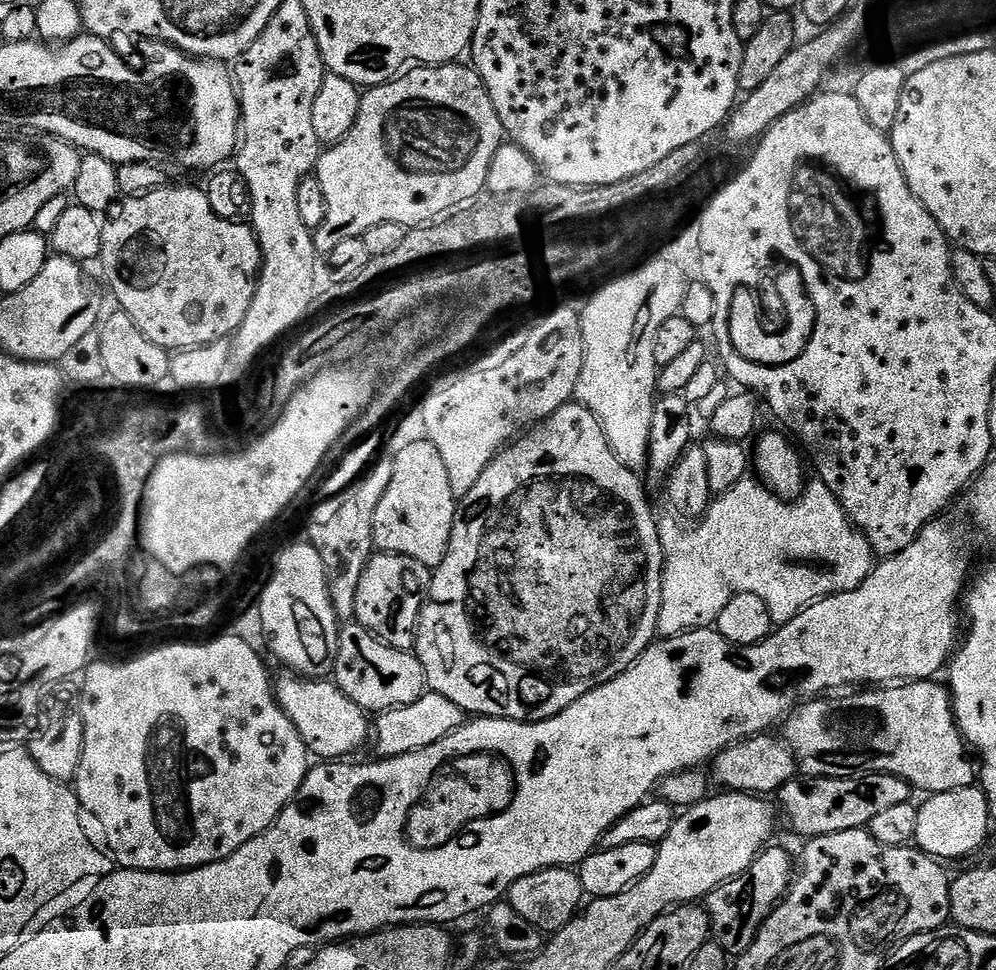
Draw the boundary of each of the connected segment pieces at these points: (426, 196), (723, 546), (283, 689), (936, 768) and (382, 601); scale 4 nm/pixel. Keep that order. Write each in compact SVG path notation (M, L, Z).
M453 62L416 66L408 70L413 72L405 71L386 84L369 87L361 95L354 126L338 143L325 147L316 163L314 175L322 186L322 194L326 194L324 225L314 232L317 253L334 250L346 238L364 237L371 228L386 222L400 224L405 230L429 225L487 189L494 154L505 143L506 133L479 72L462 65Z
M745 478L729 492L719 493L708 511L695 526L683 532L681 521L668 514L659 521L660 541L664 551L662 606L658 614L657 633L661 637L681 636L695 628L715 625L726 602L738 594L754 594L762 598L772 615L773 625L790 622L794 617L825 596L849 592L862 586L874 567L874 553L864 533L848 519L838 498L822 481L813 479L794 502L776 496L756 478Z
M284 674L281 680L275 681L276 701L282 706L282 710L294 722L302 742L308 747L313 757L324 762L336 762L341 758L348 758L351 752L356 752L364 743L370 740L370 720L364 709L359 708L331 679L310 680L295 674Z
M930 679L904 682L899 686L872 686L867 690L853 691L856 692L853 696L840 696L837 700L832 697L835 695L828 694L807 701L783 721L782 738L790 746L796 767L804 776L885 772L902 778L913 789L920 791L921 788L924 794L973 787L978 772L968 761L964 737L952 714L952 697L943 683L936 683L940 682Z
M377 551L366 562L362 578L358 580L355 623L361 624L367 632L374 633L382 643L403 652L412 652L416 647L422 596L416 593L415 586L408 581L416 571L418 565L409 556Z

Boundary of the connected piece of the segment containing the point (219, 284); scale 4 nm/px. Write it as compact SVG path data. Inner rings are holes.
M161 186L155 188L152 192L129 195L127 199L111 213L111 216L113 215L112 221L109 219L107 223L105 223L104 233L102 234L102 250L100 251L99 263L101 265L104 264L104 276L108 279L108 284L112 287L112 292L116 295L117 302L120 303L117 305L132 319L134 326L138 326L138 330L142 330L142 334L146 334L146 338L150 338L150 342L154 342L158 346L169 350L200 348L203 344L212 344L215 340L231 337L236 329L240 327L241 322L246 318L246 310L250 310L250 302L254 298L256 282L262 267L260 243L258 242L256 231L253 230L251 223L233 222L231 220L218 218L218 214L214 214L214 210L210 210L210 198L203 187L168 187L169 186Z

